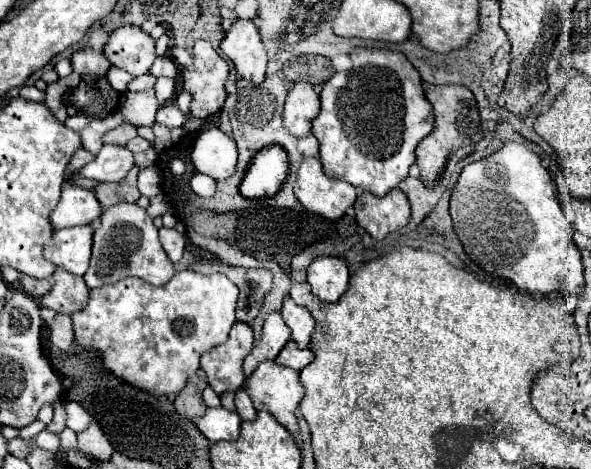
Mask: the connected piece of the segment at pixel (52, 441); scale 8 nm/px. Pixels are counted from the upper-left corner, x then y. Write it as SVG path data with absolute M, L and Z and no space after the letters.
M40 432L40 434L36 434L34 438L32 438L32 444L36 446L36 448L42 448L42 450L50 450L50 452L58 452L58 448L60 448L60 440L58 440L58 436L56 434L52 434L52 432Z

